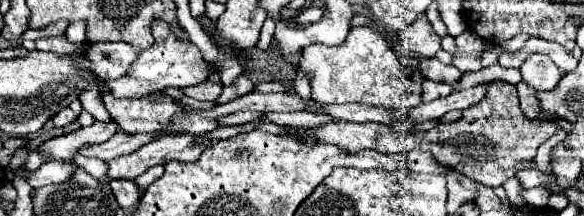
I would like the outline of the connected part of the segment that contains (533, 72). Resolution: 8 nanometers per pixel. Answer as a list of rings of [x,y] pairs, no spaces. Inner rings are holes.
[[[530,55],[522,63],[520,73],[522,81],[534,87],[536,91],[552,91],[564,75],[548,55]]]

